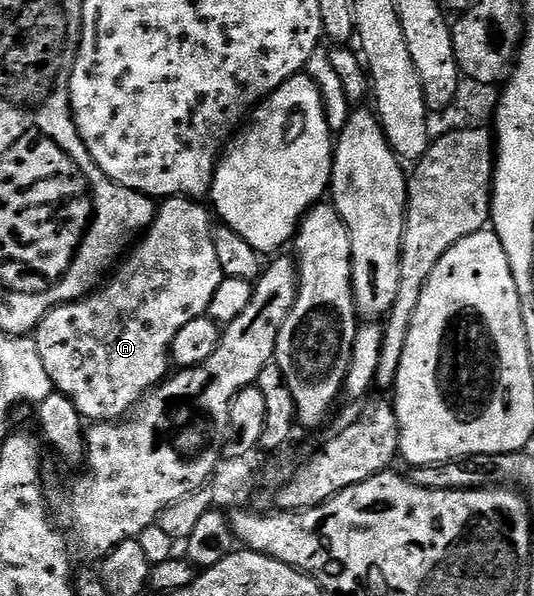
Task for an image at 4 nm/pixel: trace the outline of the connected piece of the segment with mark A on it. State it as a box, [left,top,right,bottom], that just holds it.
[35,197,223,423]

